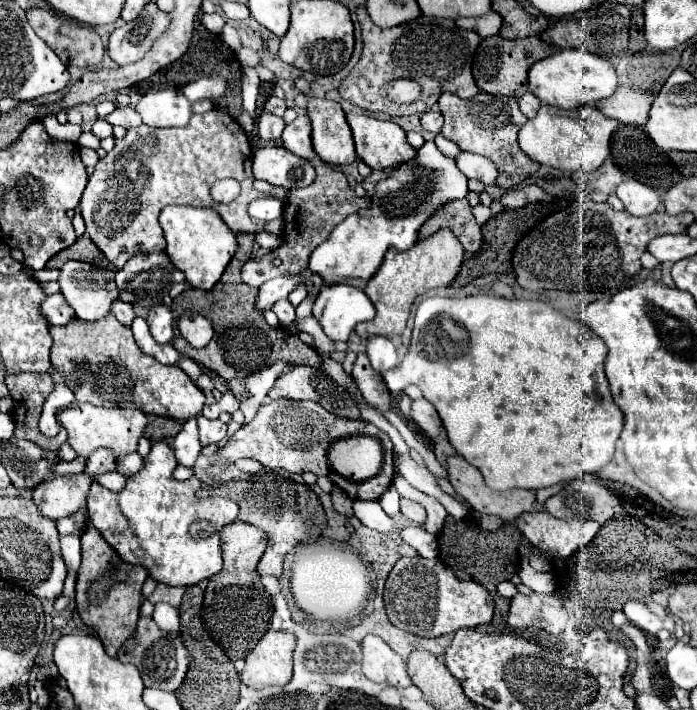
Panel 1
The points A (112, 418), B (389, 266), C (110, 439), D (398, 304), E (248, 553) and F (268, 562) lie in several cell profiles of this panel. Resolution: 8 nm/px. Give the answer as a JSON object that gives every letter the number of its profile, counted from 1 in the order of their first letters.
{"A":1,"B":2,"C":1,"D":2,"E":3,"F":4}

